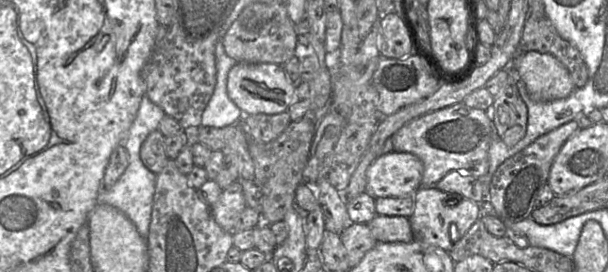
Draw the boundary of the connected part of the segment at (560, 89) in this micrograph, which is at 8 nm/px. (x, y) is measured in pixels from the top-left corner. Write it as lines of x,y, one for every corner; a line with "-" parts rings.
522,52
513,58
510,65
524,82
530,98
534,101
564,99
576,88
565,66
550,54

